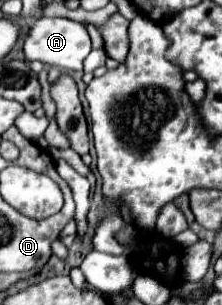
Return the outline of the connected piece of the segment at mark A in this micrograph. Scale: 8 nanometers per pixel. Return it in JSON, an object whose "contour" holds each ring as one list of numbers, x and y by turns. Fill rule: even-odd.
{"contour":[[42,16,24,40,24,54,26,54,28,62,40,60,44,64,58,66,64,70,82,70,82,62,90,54,90,36,88,36,84,24,72,22,68,18]]}

